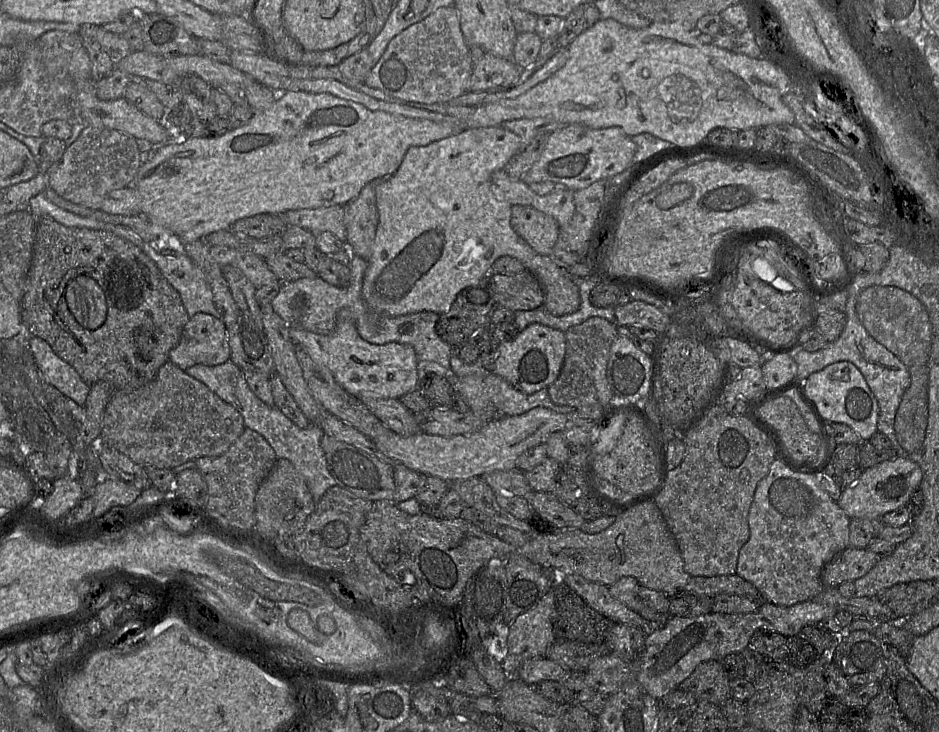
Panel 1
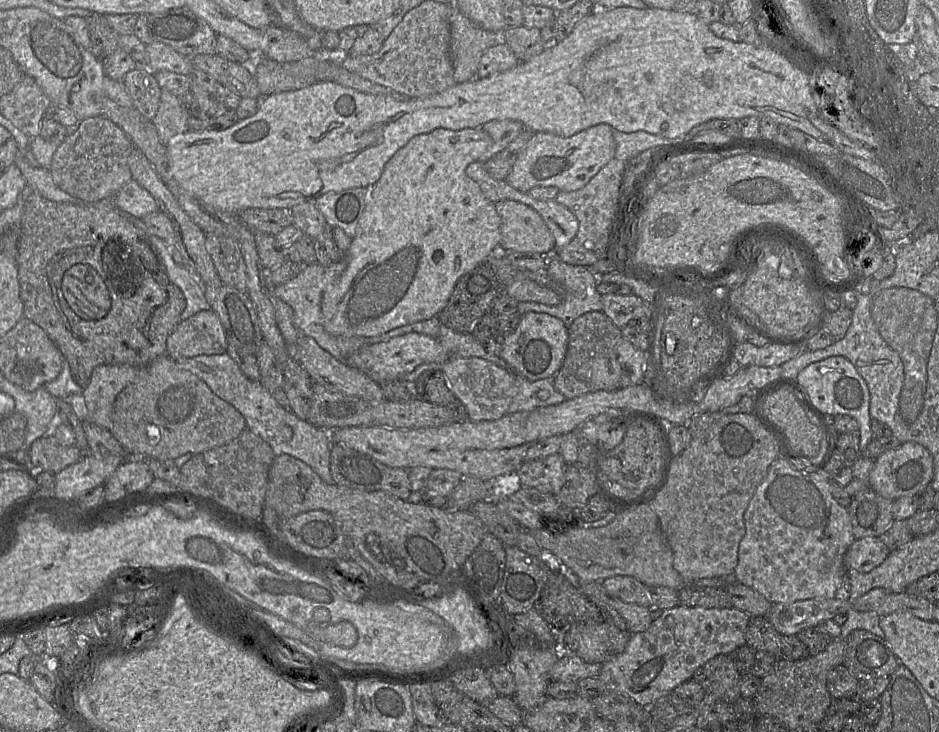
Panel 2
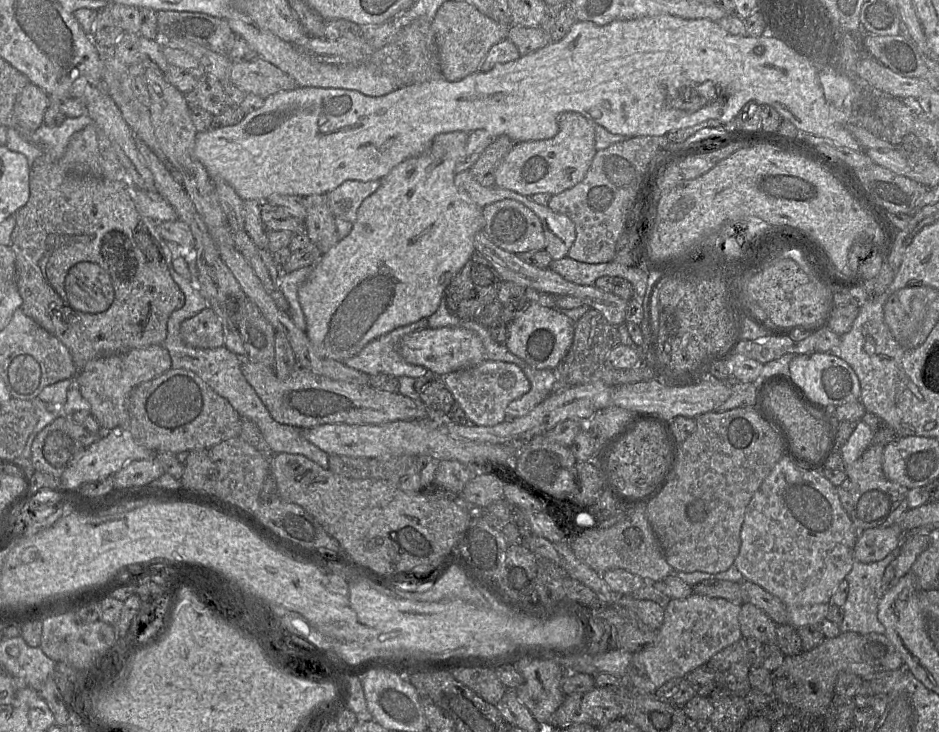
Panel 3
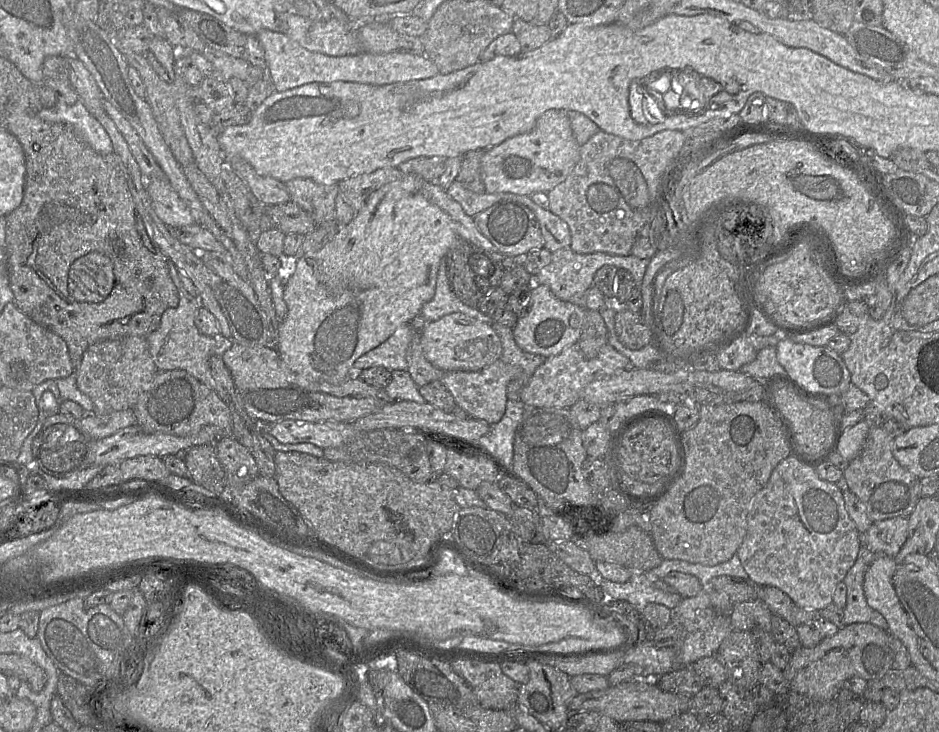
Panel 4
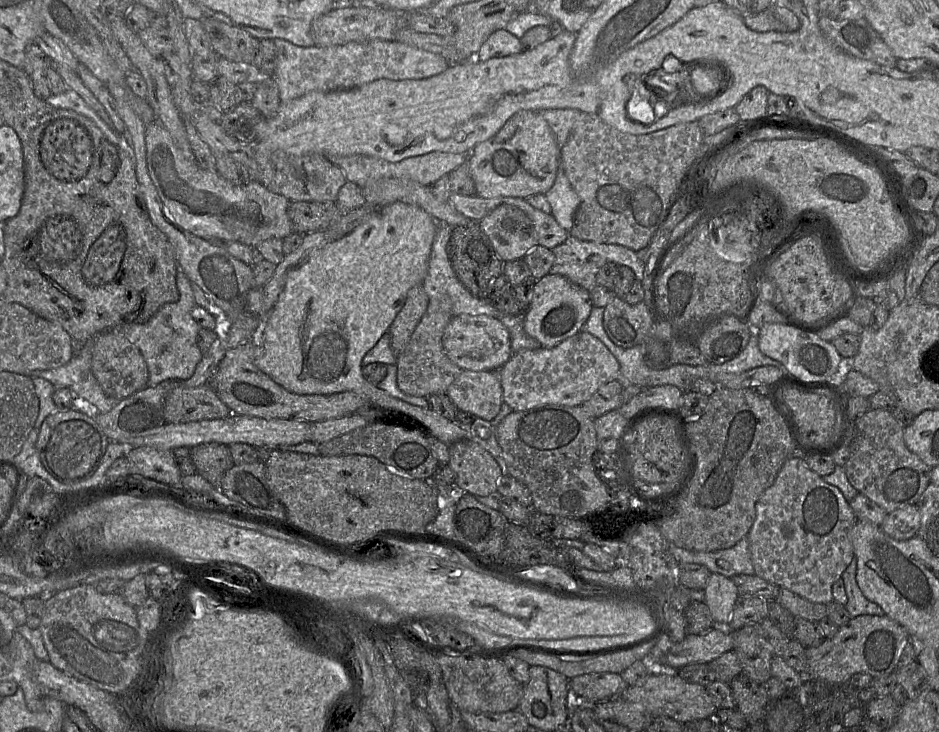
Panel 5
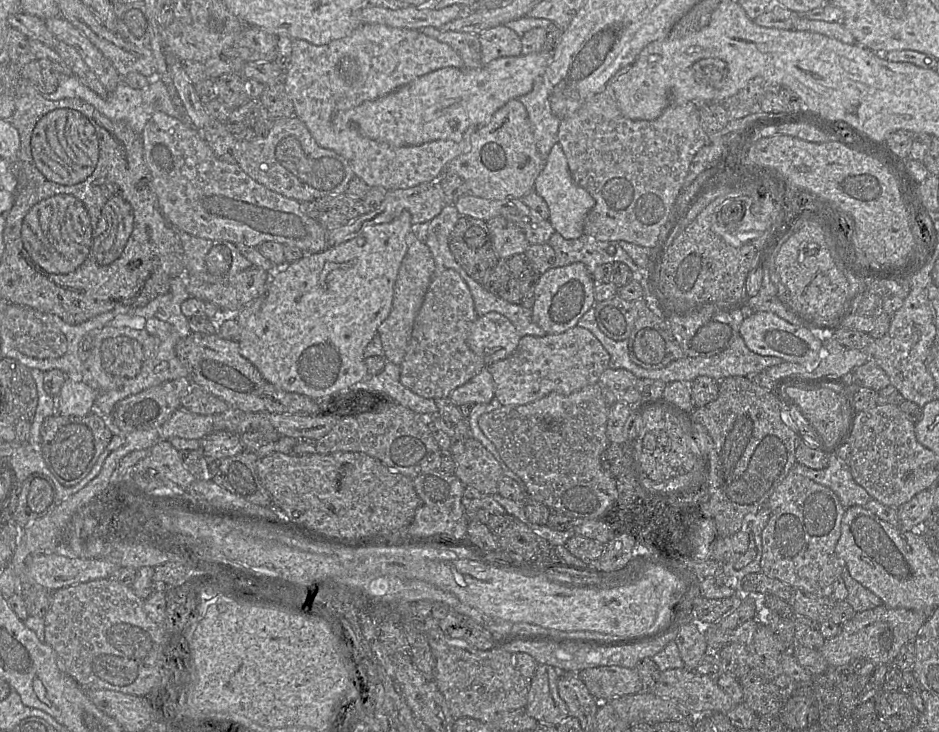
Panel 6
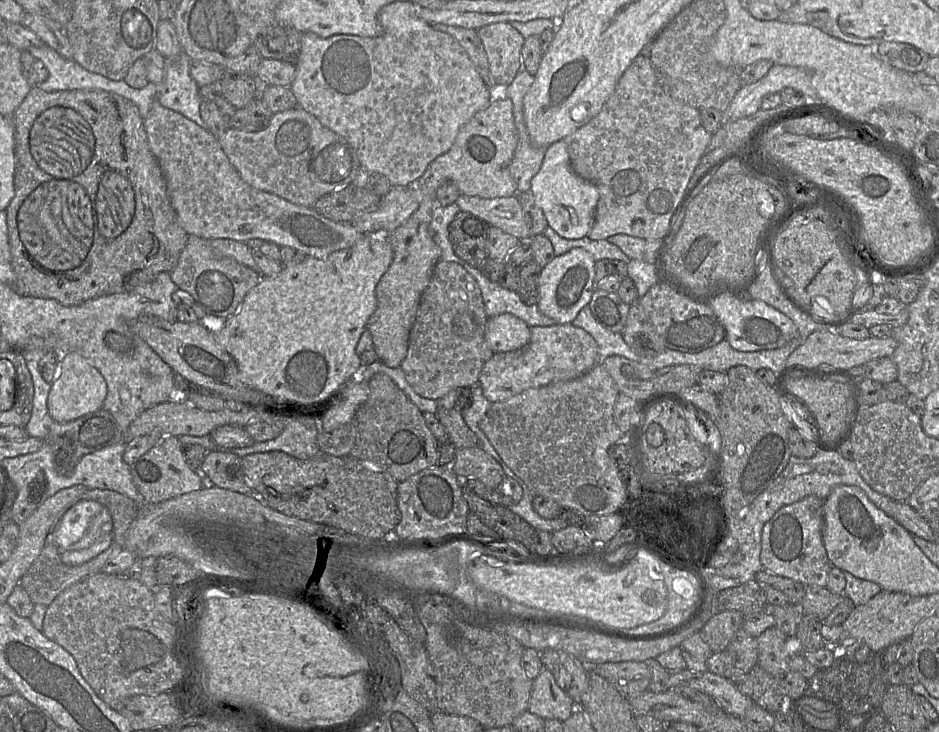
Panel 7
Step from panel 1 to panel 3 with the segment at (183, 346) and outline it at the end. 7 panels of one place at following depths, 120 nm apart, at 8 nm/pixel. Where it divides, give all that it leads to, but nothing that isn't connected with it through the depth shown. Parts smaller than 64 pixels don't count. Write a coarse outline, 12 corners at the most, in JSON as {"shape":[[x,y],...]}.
{"shape":[[207,307],[180,325],[197,348],[224,346],[222,323]]}

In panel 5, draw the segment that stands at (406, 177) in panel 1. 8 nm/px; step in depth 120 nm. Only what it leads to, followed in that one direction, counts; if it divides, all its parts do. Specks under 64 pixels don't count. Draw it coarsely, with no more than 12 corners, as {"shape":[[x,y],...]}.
{"shape":[[396,201],[287,274],[255,365],[299,395],[355,392],[468,430],[362,374],[437,221]]}

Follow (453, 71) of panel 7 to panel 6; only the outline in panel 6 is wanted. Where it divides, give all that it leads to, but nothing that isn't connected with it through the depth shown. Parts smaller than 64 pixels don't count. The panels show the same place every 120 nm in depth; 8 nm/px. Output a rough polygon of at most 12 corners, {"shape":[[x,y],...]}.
{"shape":[[364,24],[293,39],[283,83],[317,144],[369,187],[439,177],[470,150],[396,147],[335,128],[339,112],[466,67],[420,30]]}

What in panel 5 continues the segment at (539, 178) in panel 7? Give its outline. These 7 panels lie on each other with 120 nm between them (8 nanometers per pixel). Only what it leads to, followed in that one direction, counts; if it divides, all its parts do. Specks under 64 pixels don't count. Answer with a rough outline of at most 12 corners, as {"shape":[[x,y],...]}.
{"shape":[[561,169],[545,194],[551,214],[569,232],[580,199]]}

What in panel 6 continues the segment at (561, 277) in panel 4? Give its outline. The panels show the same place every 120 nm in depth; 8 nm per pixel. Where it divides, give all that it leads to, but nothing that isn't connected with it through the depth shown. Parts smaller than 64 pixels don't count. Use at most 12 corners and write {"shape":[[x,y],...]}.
{"shape":[[554,232],[548,244],[554,267],[583,263],[590,274],[602,264],[639,268],[618,241]]}

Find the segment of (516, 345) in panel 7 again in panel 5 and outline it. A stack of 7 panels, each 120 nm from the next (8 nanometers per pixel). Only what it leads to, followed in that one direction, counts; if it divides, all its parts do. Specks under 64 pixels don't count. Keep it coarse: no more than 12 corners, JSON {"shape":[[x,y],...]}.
{"shape":[[488,315],[453,316],[442,344],[462,370],[499,370],[508,329]]}

